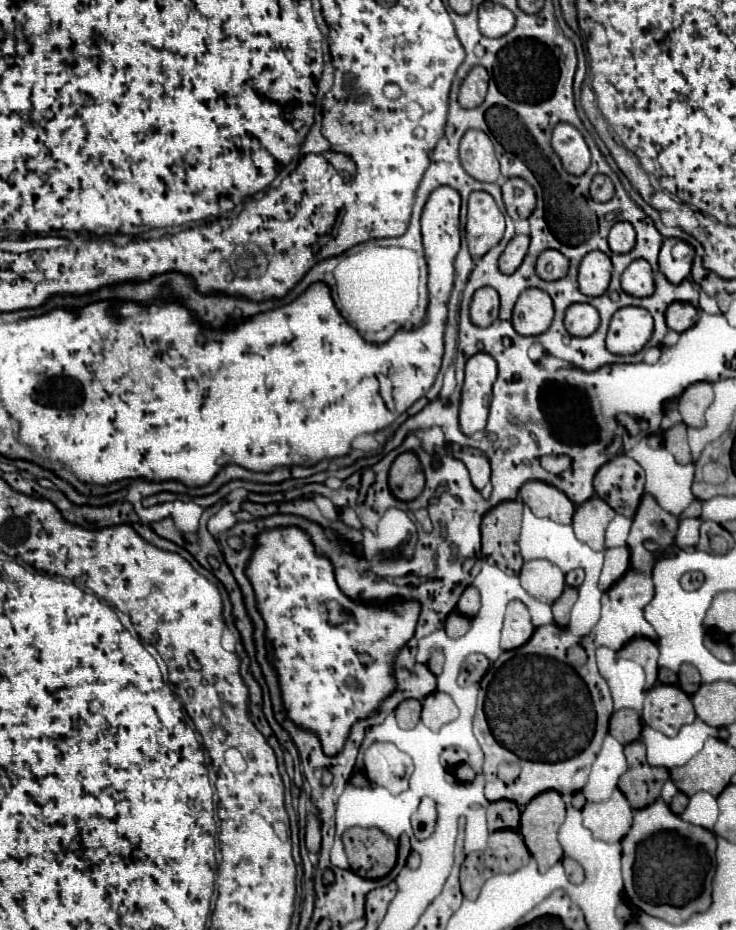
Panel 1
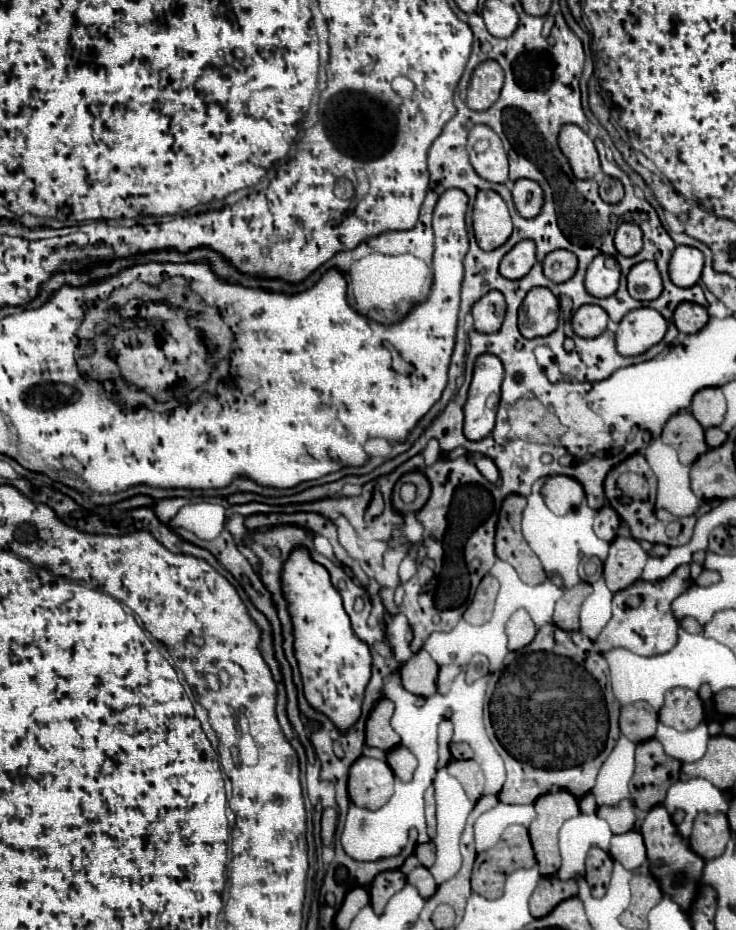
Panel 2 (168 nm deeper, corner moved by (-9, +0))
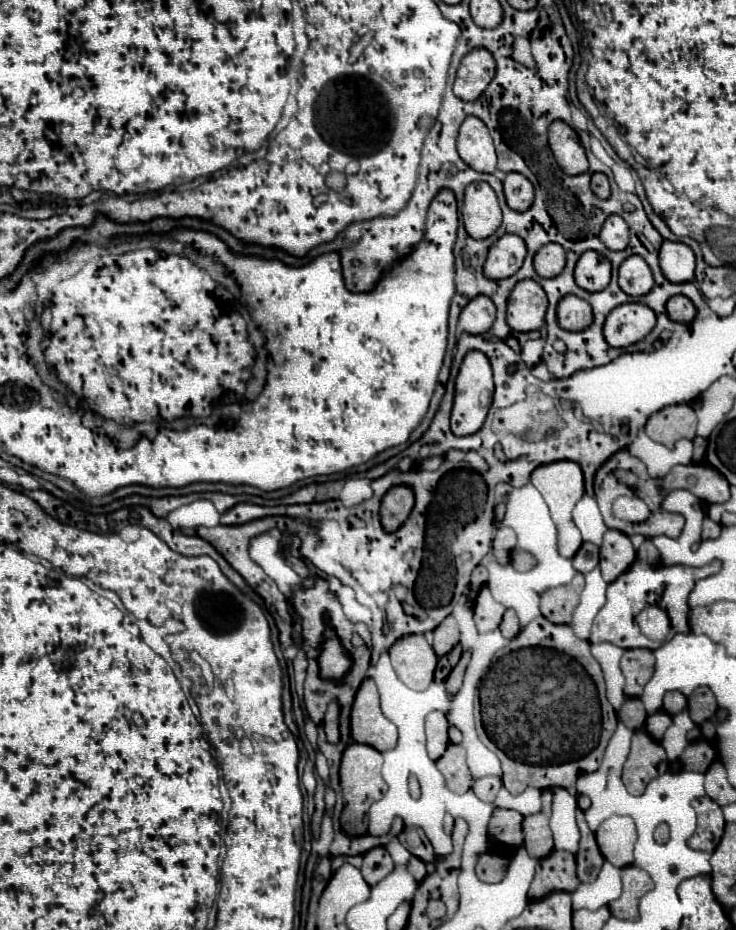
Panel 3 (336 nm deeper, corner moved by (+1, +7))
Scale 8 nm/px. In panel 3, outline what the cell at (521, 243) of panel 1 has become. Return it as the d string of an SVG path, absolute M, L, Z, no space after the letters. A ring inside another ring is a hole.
M503 235L489 249L483 275L487 279L505 279L511 277L527 255L527 247L519 235Z

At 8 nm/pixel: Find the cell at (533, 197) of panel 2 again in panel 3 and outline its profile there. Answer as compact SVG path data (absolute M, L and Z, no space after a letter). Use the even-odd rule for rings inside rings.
M507 173L505 181L505 199L507 205L515 211L527 211L533 203L533 185L529 183L527 177L523 177L521 173Z

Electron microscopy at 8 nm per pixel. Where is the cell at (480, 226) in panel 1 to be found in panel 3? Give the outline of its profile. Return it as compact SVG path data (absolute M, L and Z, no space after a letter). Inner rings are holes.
M471 183L465 189L461 215L465 231L473 239L485 239L501 225L501 209L495 191L487 183Z

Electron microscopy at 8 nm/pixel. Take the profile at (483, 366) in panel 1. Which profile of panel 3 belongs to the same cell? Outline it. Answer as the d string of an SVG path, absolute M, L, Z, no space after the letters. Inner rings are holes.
M471 351L465 355L459 375L457 375L457 381L455 381L455 403L453 403L453 411L451 411L451 431L457 437L473 435L475 431L479 431L487 417L491 397L493 397L493 373L491 373L489 359L481 351Z

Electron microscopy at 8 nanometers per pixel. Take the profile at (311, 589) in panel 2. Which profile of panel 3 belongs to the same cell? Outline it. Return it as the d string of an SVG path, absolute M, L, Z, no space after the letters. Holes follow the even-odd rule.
M327 629L325 631L325 643L319 651L319 667L321 667L321 677L325 679L339 679L347 669L349 669L349 655L339 643L337 635Z

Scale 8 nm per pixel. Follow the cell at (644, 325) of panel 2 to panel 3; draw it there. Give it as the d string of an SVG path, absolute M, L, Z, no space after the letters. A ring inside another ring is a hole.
M625 303L615 307L603 325L605 341L611 347L627 347L651 333L655 327L655 313L643 303Z

